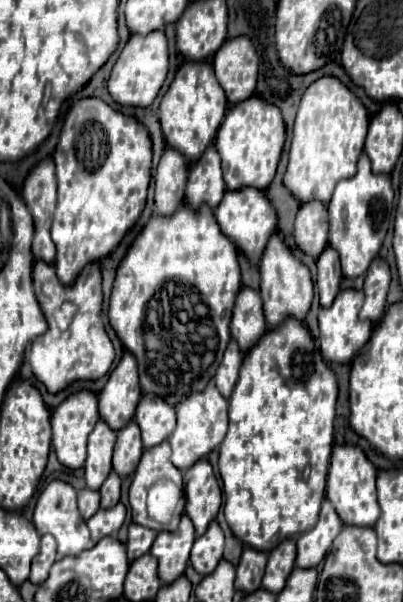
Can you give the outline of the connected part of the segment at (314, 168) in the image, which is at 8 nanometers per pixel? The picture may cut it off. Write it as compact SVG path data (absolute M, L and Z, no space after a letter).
M322 75L302 95L298 105L294 137L290 147L284 185L300 203L318 199L328 203L334 185L356 173L356 161L362 153L370 115L362 101L334 75Z

